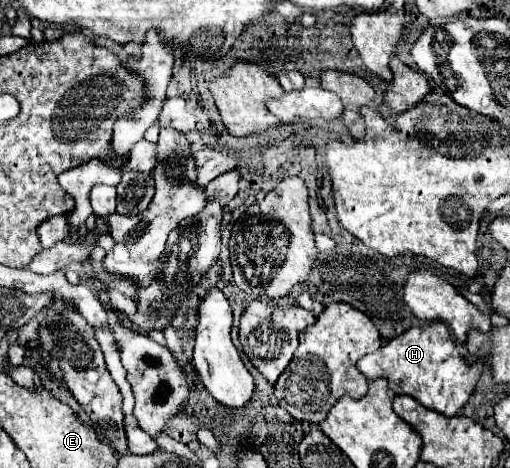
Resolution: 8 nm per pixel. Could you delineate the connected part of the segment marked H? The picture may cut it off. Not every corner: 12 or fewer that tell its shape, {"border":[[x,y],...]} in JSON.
{"border":[[442,321],[410,327],[356,367],[454,417],[482,373]]}

